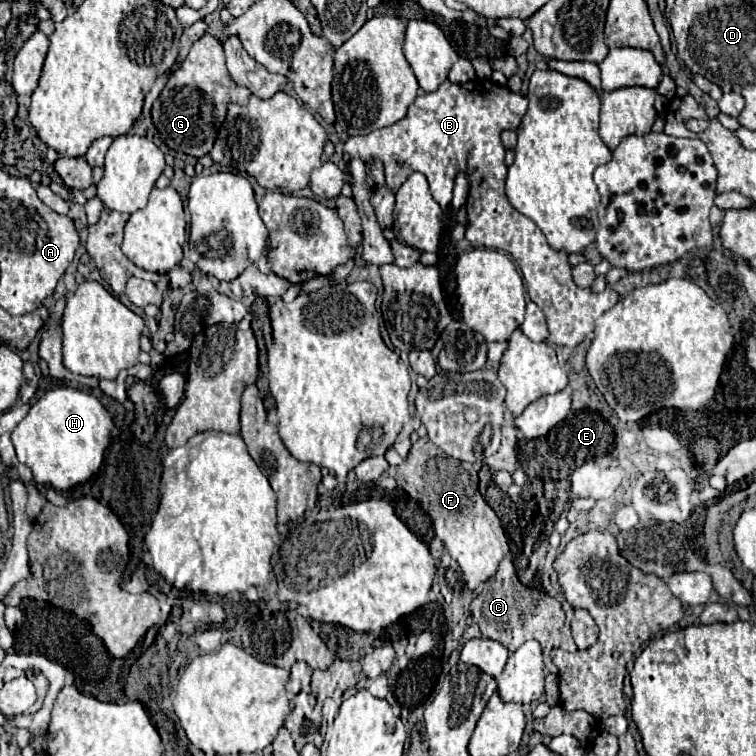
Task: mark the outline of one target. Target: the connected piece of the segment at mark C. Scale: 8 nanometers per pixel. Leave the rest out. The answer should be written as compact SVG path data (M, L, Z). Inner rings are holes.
M506 557L500 563L496 575L490 577L482 585L482 591L474 597L474 601L470 605L470 611L472 611L472 617L476 617L482 635L488 637L488 639L500 641L510 653L514 653L528 639L538 641L542 645L544 661L546 661L546 667L550 669L550 673L558 671L550 661L550 651L552 649L578 650L570 628L565 626L566 617L564 611L562 611L560 601L556 601L554 597L550 597L542 591L528 589L526 585L522 585L516 577L516 571L514 571L514 565L512 565L510 557Z

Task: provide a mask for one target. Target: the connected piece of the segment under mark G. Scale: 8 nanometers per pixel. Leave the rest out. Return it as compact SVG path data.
M204 35L192 45L186 61L170 75L164 91L154 101L152 121L160 133L160 139L170 149L200 159L210 153L218 129L226 119L228 103L246 105L248 97L250 91L246 87L236 85L228 75L222 43L216 37Z

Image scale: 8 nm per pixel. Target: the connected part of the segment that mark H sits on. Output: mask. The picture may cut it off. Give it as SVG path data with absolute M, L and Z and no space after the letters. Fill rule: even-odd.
M54 387L46 391L28 415L12 431L18 461L26 463L36 483L50 485L52 489L66 491L95 475L111 443L114 427L104 405L90 393L72 387Z

